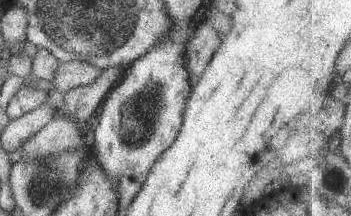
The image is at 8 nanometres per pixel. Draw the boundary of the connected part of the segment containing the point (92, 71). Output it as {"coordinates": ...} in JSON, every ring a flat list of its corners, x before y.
{"coordinates":[[83,60,58,62,51,83,56,93,64,94,74,87,81,87,95,81,100,73,101,70,98,67]]}

